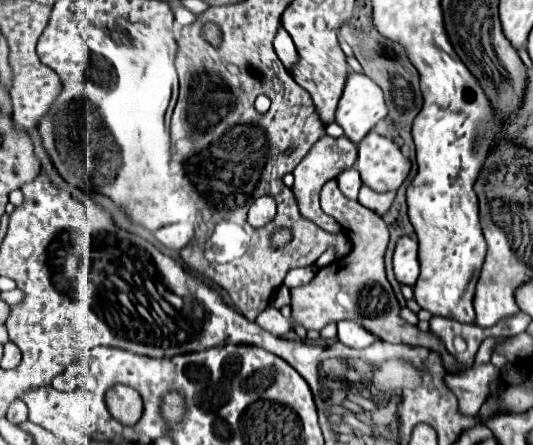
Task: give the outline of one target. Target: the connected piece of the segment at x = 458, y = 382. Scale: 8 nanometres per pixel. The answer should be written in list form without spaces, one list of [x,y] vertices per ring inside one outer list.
[[[491,363],[487,365],[473,365],[471,369],[451,375],[445,375],[445,385],[455,393],[459,399],[459,411],[477,415],[483,401],[489,397],[489,383],[499,379],[499,369]]]

